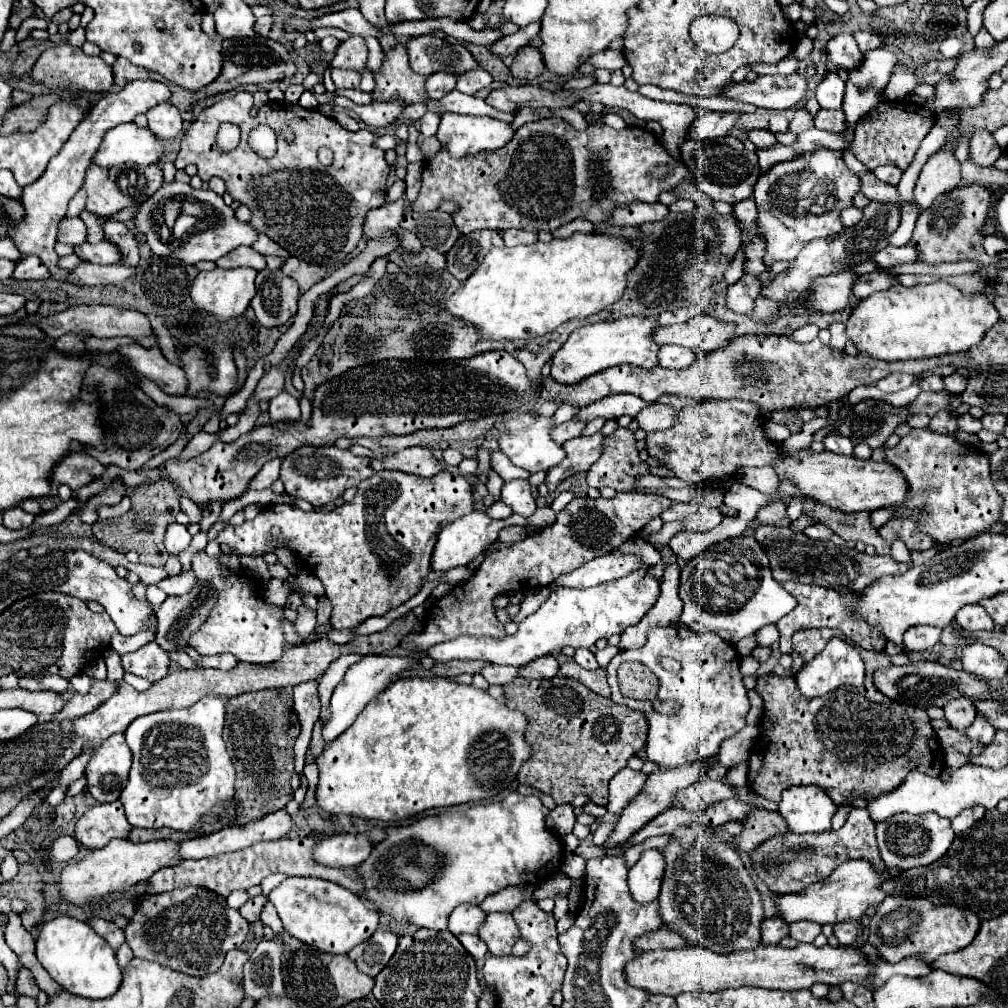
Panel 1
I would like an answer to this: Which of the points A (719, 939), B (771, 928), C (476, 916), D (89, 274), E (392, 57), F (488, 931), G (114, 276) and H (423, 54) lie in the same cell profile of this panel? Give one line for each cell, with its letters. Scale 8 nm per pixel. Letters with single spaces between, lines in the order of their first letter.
A
B
C
D G
E
F
H

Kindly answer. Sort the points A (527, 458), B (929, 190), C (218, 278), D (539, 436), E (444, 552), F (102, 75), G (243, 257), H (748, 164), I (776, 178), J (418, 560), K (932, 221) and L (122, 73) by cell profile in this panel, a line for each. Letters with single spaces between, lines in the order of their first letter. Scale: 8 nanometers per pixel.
A D
B
C
E
F
G
H
I
J
K
L

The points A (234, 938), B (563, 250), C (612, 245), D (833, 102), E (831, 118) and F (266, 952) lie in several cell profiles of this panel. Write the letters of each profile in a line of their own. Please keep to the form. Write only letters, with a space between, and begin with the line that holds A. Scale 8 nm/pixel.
A
B C
D
E
F

